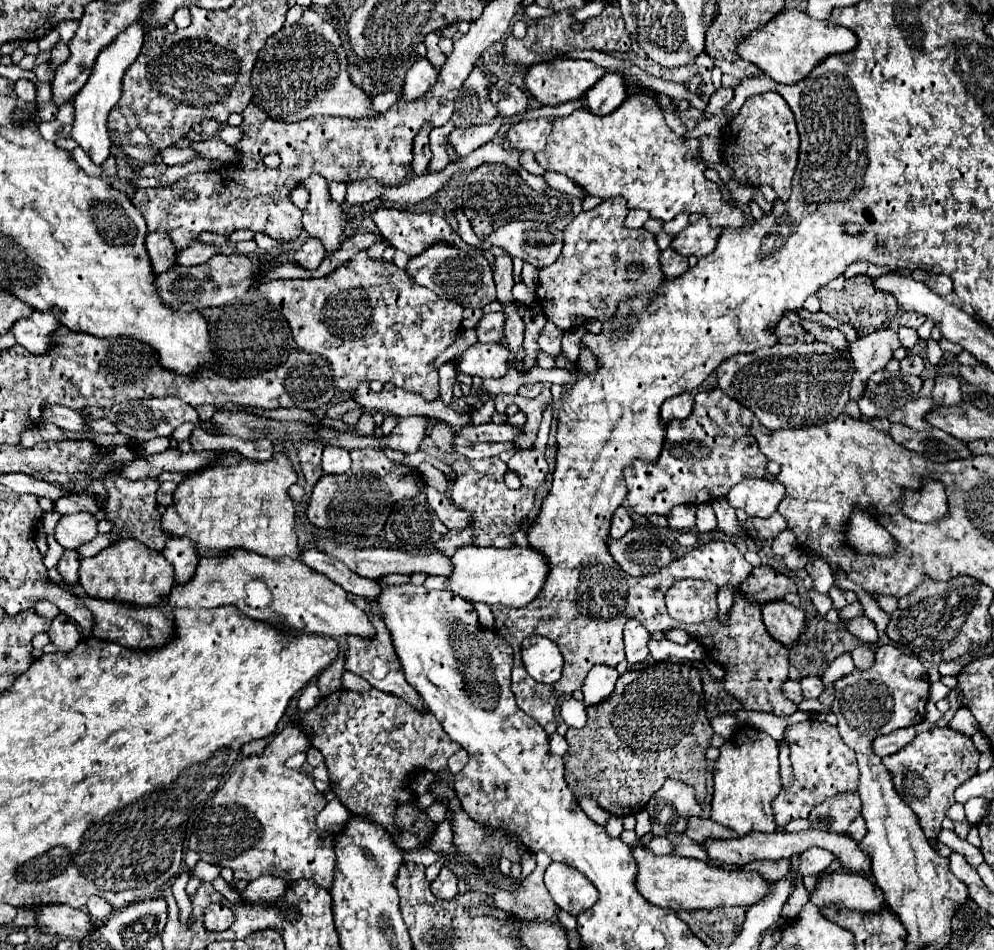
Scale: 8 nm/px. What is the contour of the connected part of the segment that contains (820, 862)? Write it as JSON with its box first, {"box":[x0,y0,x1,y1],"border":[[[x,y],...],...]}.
{"box":[800,847,836,875],"border":[[[810,847],[800,857],[800,875],[816,875],[822,873],[836,857],[830,851],[824,851],[820,847]]]}

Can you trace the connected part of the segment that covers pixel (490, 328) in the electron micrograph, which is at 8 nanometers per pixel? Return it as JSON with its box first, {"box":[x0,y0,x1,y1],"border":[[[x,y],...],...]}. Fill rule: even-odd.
{"box":[476,313,504,341],"border":[[[488,313],[476,325],[478,341],[500,341],[504,337],[504,315]]]}

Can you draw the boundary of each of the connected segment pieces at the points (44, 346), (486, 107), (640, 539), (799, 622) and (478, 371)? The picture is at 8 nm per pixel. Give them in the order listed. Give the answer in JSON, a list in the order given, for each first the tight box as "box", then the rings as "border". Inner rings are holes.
[{"box":[12,311,60,353],"border":[[[34,311],[30,317],[20,319],[12,325],[12,333],[26,351],[46,353],[50,351],[50,335],[60,327],[60,321],[54,315]]]},{"box":[452,69,498,129],"border":[[[474,69],[468,75],[464,87],[460,89],[462,97],[456,97],[456,109],[452,113],[452,123],[458,129],[490,123],[498,115],[496,107],[488,99],[488,87],[490,81],[480,69]]]},{"box":[606,527,672,577],"border":[[[634,527],[620,539],[608,537],[606,545],[614,561],[632,577],[652,575],[672,563],[670,547],[658,539],[652,541],[652,533],[640,527]]]},{"box":[762,601,804,647],"border":[[[786,601],[764,603],[762,619],[768,633],[786,647],[790,647],[804,631],[804,611]]]},{"box":[458,343,510,379],"border":[[[474,343],[462,353],[458,371],[464,371],[472,377],[476,375],[480,379],[498,379],[508,371],[508,355],[510,351],[502,347],[502,343]]]}]

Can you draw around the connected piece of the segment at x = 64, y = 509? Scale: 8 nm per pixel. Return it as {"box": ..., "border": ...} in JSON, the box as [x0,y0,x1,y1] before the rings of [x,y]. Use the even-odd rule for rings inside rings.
{"box":[54,495,100,515],"border":[[[66,495],[66,497],[60,497],[54,505],[56,505],[54,509],[62,515],[78,513],[78,511],[96,513],[100,509],[100,503],[96,503],[96,499],[92,499],[92,495]]]}

